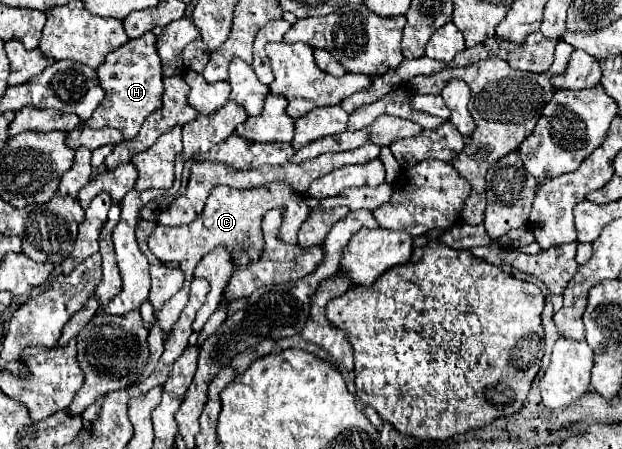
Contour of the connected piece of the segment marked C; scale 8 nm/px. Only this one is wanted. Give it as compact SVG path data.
M264 185L262 189L230 189L230 187L216 187L208 201L204 211L196 217L196 221L188 223L188 225L180 225L180 227L162 227L156 225L156 229L152 231L152 235L148 238L148 248L158 259L174 259L178 261L180 269L186 273L186 281L184 287L168 301L164 303L164 307L160 311L154 313L154 321L152 325L158 323L158 327L164 331L164 335L172 333L172 327L176 323L176 319L180 317L182 309L186 307L188 301L188 293L190 293L190 281L192 281L192 271L198 265L198 261L210 253L214 247L224 245L226 251L232 255L232 263L234 265L250 265L256 263L260 259L260 253L264 251L264 235L262 235L262 217L266 211L274 209L274 207L284 207L288 211L294 209L294 227L300 229L300 223L306 221L308 217L308 207L304 205L304 201L300 201L292 189L288 189L288 185Z

